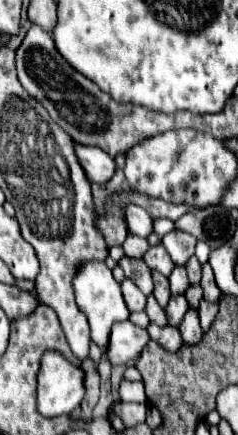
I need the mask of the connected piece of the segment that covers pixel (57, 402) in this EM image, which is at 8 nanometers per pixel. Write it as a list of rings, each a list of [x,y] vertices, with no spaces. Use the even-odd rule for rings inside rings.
[[[45,351],[37,377],[37,407],[45,417],[69,415],[85,395],[85,371],[59,351]]]

